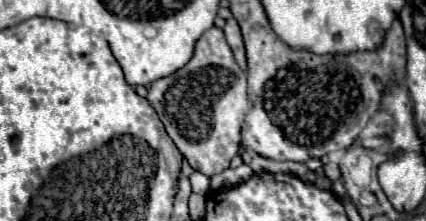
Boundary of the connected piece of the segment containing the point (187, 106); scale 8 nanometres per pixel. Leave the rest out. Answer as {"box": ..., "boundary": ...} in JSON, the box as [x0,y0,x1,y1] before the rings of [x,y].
{"box":[147,28,249,176],"boundary":[[[211,28],[197,40],[193,58],[181,70],[155,80],[149,86],[147,100],[153,104],[169,138],[195,170],[213,176],[229,168],[241,144],[241,124],[249,106],[247,76],[233,60],[221,28]]]}

